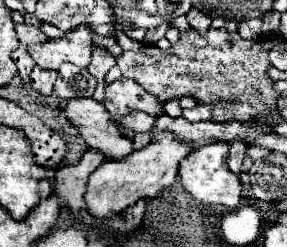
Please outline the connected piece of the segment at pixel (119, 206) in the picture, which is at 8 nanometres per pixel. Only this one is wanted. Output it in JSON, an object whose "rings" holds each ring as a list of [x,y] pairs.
{"rings":[[[162,131],[162,133],[154,135],[146,147],[130,153],[126,159],[104,161],[90,175],[90,181],[88,181],[86,203],[88,203],[90,215],[94,215],[98,219],[108,219],[112,215],[118,215],[122,209],[134,205],[134,201],[138,201],[138,199],[158,195],[162,189],[166,189],[174,183],[174,179],[178,175],[178,163],[190,151],[192,151],[192,147],[186,141],[182,141],[180,137],[176,137],[168,131]]]}

